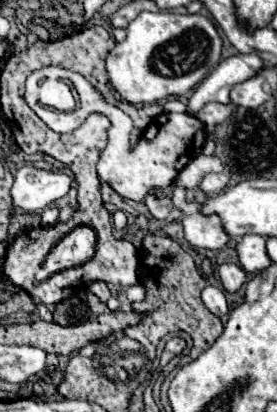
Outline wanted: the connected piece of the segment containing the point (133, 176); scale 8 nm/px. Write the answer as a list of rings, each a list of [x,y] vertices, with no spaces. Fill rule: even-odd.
[[[72,77],[74,89],[78,91],[78,107],[72,111],[56,111],[56,109],[40,109],[36,111],[36,103],[34,103],[34,113],[54,131],[54,133],[71,133],[77,129],[90,113],[102,113],[110,119],[112,127],[108,131],[108,147],[106,151],[102,151],[100,161],[98,161],[98,175],[102,183],[110,183],[110,187],[124,199],[132,199],[136,203],[142,203],[146,199],[146,193],[150,187],[168,187],[174,177],[180,173],[180,169],[192,161],[206,139],[206,131],[204,125],[188,115],[188,113],[162,113],[154,119],[154,123],[148,125],[148,129],[144,131],[142,139],[138,141],[138,145],[132,149],[128,135],[130,135],[130,117],[120,111],[118,107],[106,103],[100,93],[88,83],[88,87],[84,89],[84,85],[76,85],[82,79]]]

